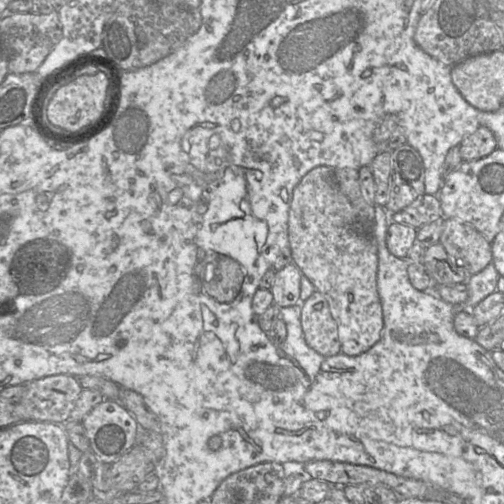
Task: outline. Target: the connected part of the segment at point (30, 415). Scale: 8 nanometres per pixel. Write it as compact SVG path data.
M53 375L49 377L45 377L39 380L34 380L32 382L29 382L27 384L21 384L21 385L26 385L24 394L20 401L18 403L15 403L15 414L19 417L19 422L51 422L54 424L65 424L67 421L70 420L70 414L75 406L76 400L78 399L80 393L82 392L83 388L80 386L78 380L78 377L74 377L71 375Z

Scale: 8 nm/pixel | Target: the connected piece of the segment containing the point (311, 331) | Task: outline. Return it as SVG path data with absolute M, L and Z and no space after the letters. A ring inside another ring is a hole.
M315 291L299 305L307 345L324 357L341 353L338 325L328 300L319 291Z

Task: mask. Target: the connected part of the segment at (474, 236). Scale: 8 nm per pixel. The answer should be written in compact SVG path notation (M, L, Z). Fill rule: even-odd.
M458 219L444 220L439 242L469 275L478 274L492 262L491 244L473 226Z

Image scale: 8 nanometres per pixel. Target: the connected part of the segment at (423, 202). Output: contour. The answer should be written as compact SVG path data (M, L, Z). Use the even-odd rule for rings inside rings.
M424 194L403 210L391 214L390 220L419 229L441 217L444 216L438 195Z

